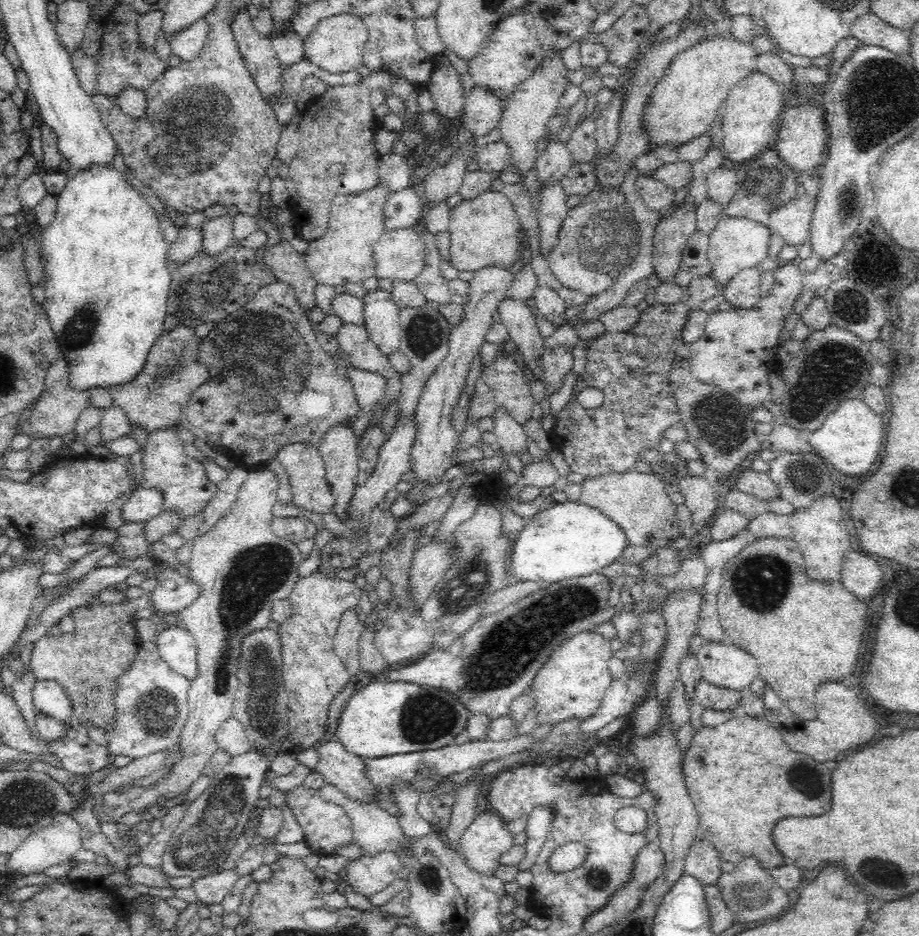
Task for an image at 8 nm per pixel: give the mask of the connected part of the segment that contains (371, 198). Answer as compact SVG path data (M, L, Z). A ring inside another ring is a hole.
M385 184L360 193L338 195L331 202L329 223L326 234L310 241L302 250L308 273L314 281L326 286L345 286L361 283L376 274L376 261L373 259L373 244L386 232L384 205L388 195Z

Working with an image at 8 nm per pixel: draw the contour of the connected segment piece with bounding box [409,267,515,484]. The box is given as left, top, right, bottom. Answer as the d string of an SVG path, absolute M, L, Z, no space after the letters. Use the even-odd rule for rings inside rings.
M485 267L477 270L474 278L469 285L469 294L466 304L462 307L464 318L460 324L453 326L450 330L449 350L444 360L437 366L437 369L426 379L424 390L420 395L419 404L414 415L416 434L414 437L413 447L410 449L410 466L409 471L421 480L419 484L440 484L444 472L450 468L451 456L455 451L456 431L452 426L453 420L451 415L463 389L464 381L468 374L468 369L472 364L473 358L479 354L481 347L485 342L485 336L494 322L492 315L499 310L499 303L504 300L505 293L512 285L515 276L512 274L511 267L502 269L498 267Z

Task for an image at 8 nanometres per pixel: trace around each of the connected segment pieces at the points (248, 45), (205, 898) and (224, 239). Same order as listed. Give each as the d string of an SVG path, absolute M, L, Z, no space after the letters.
M246 7L240 8L240 12L232 18L230 28L258 90L271 103L270 100L282 92L282 64L272 48L271 39L259 34L253 26L253 19L248 15Z
M235 868L207 872L206 876L194 878L192 890L204 906L221 904L222 900L232 892L238 880Z
M226 215L206 220L201 231L201 251L209 256L216 256L235 242L233 219Z

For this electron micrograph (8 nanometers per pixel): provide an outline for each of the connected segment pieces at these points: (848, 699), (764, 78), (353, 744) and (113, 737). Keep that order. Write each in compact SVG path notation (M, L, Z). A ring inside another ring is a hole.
M824 682L817 685L816 718L814 719L802 719L795 715L768 684L762 698L766 720L778 730L790 750L806 754L818 763L834 760L836 754L854 750L874 740L878 732L878 726L874 726L872 718L864 710L864 704L860 704L860 700L856 698L856 694L852 694L850 687L845 687L841 682Z
M753 71L730 89L722 105L723 152L725 158L741 163L774 147L780 127L780 113L787 106L781 85L768 75Z
M370 682L357 690L346 704L339 718L336 739L347 752L364 758L383 758L426 750L439 750L454 742L458 734L465 733L468 709L456 695L446 689L430 688L411 682Z
M141 641L140 650L130 668L118 676L116 688L116 722L106 726L107 751L138 759L166 751L178 745L181 730L188 718L187 694L191 681L176 674L160 656L156 642Z

